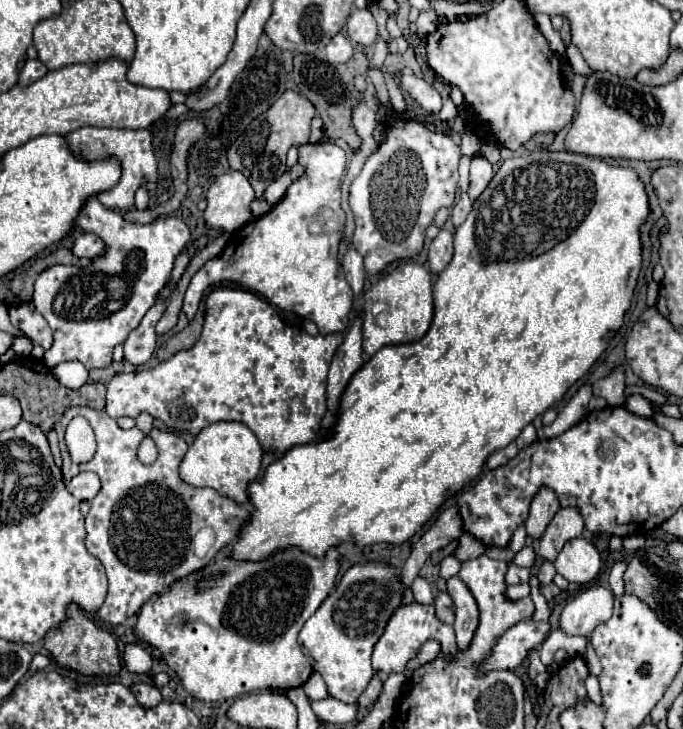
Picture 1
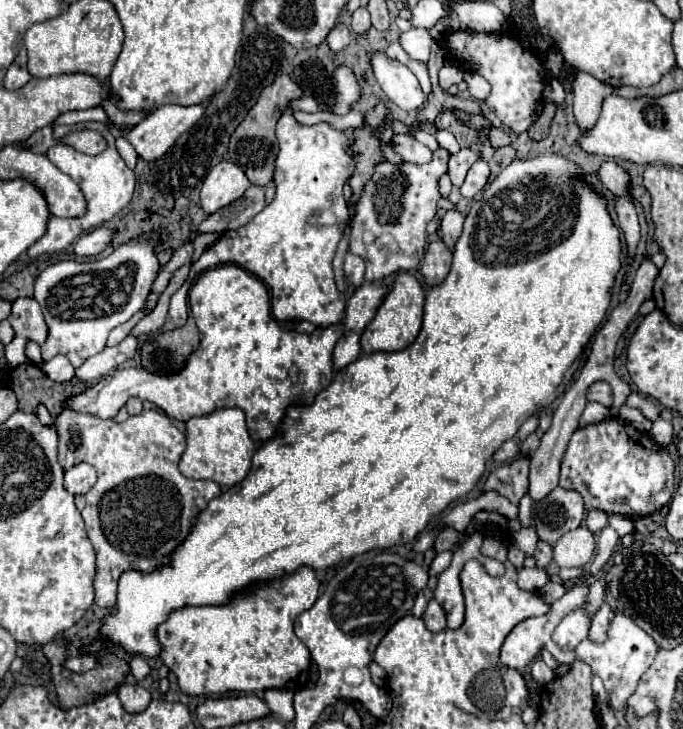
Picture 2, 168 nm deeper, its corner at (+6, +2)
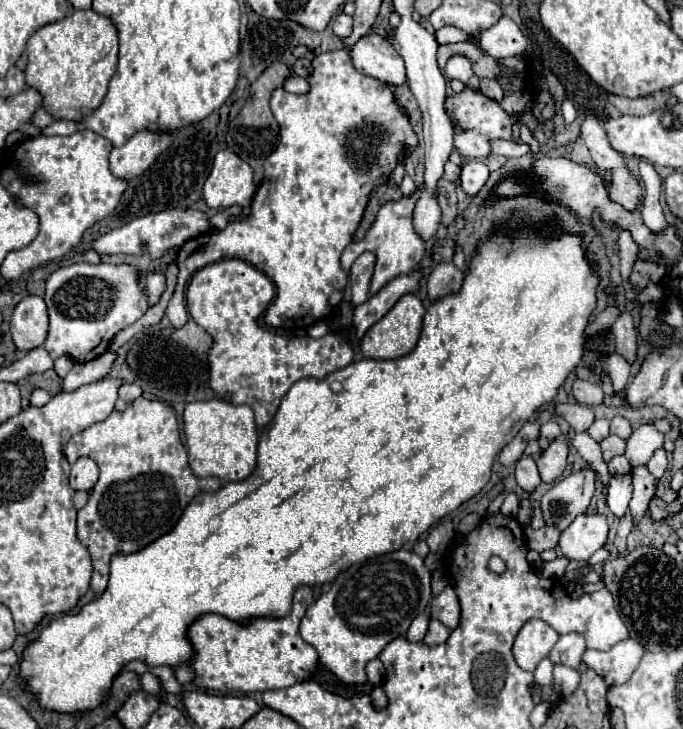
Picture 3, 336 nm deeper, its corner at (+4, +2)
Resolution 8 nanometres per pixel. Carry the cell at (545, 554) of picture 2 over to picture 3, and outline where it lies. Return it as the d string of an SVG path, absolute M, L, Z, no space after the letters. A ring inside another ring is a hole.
M527 527L525 529L525 539L527 539L527 547L541 553L547 549L555 549L557 541L559 541L559 531L555 527L543 527L539 531Z

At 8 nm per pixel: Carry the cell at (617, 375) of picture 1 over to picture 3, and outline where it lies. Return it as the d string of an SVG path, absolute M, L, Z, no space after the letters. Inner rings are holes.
M577 379L573 383L571 393L581 405L601 405L603 399L605 399L601 385L595 385L595 383L589 383L589 381L583 381L583 379Z

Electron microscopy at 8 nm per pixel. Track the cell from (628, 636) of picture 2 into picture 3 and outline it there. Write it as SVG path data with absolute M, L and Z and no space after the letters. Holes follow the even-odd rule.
M629 637L617 643L609 651L587 649L583 653L583 663L591 667L595 673L599 673L603 681L613 687L613 685L623 685L629 681L629 677L641 663L643 655L645 655L645 647L633 637Z

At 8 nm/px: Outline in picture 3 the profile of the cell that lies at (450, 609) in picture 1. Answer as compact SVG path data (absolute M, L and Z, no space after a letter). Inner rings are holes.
M431 619L423 643L427 643L427 645L439 645L439 643L445 643L447 637L449 637L449 629L441 621Z

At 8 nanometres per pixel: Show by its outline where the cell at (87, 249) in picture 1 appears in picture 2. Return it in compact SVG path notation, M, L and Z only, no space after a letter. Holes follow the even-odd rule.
M97 227L85 235L81 235L75 243L75 255L79 257L91 257L101 253L111 241L113 241L115 231L107 229L107 227Z

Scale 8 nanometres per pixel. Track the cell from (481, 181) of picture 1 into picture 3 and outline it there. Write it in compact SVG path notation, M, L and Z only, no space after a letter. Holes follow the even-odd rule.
M465 163L463 165L463 173L461 173L461 189L469 195L475 197L481 187L487 183L489 179L489 169L485 163Z

